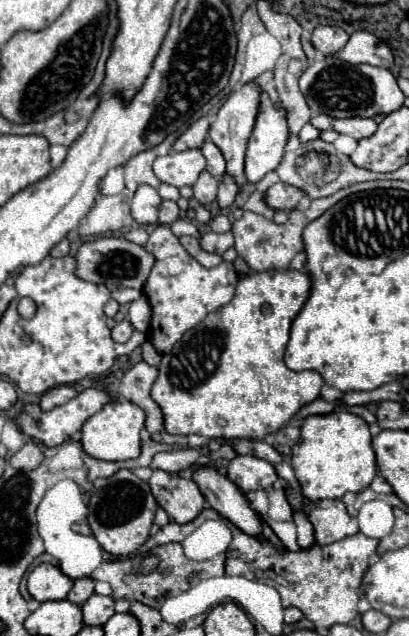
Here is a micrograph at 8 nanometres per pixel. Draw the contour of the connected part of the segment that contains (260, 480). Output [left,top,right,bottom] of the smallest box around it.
[228,455,278,491]

